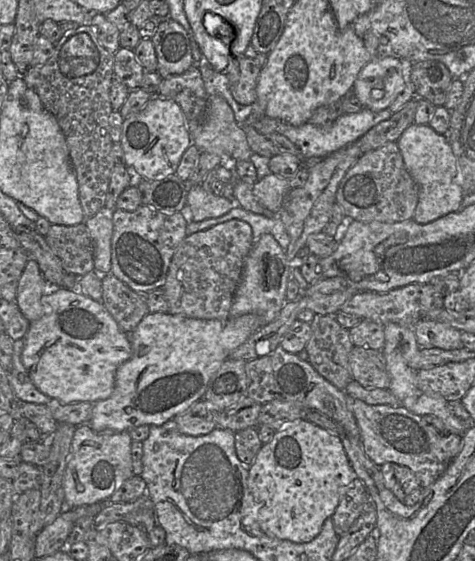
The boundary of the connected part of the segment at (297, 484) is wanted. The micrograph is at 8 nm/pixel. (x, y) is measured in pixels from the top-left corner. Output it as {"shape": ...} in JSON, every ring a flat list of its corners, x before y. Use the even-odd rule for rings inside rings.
{"shape":[[299,419,277,430,273,438,262,445,248,468,247,482,261,529,280,540,307,543,321,532,325,520,334,514,341,495,356,478,341,439,308,420]]}

